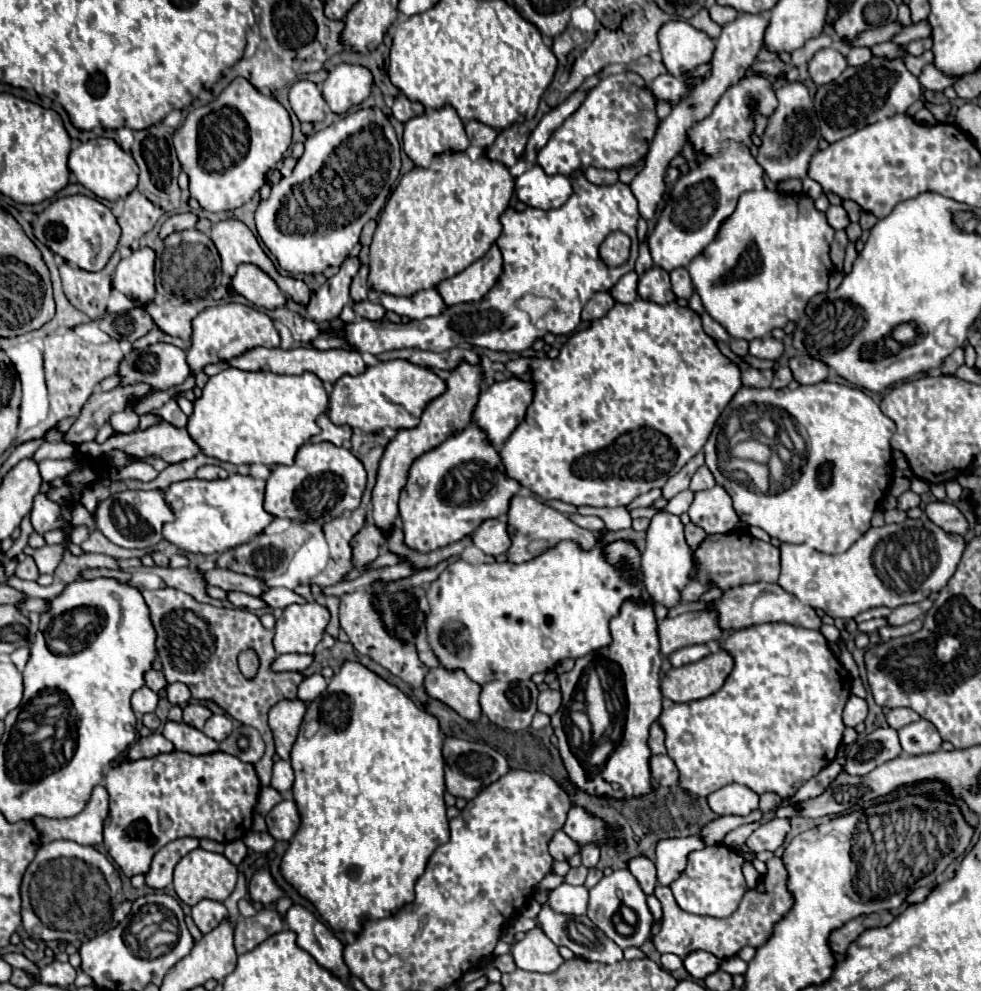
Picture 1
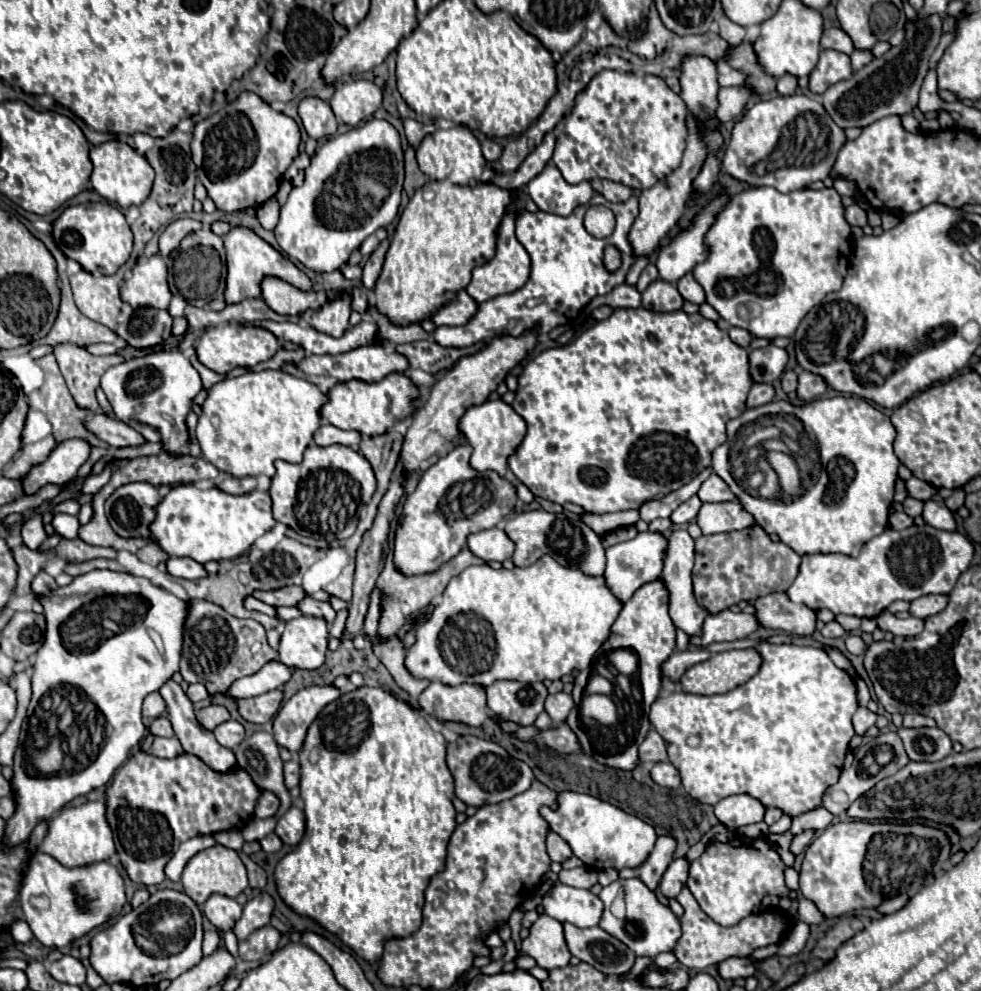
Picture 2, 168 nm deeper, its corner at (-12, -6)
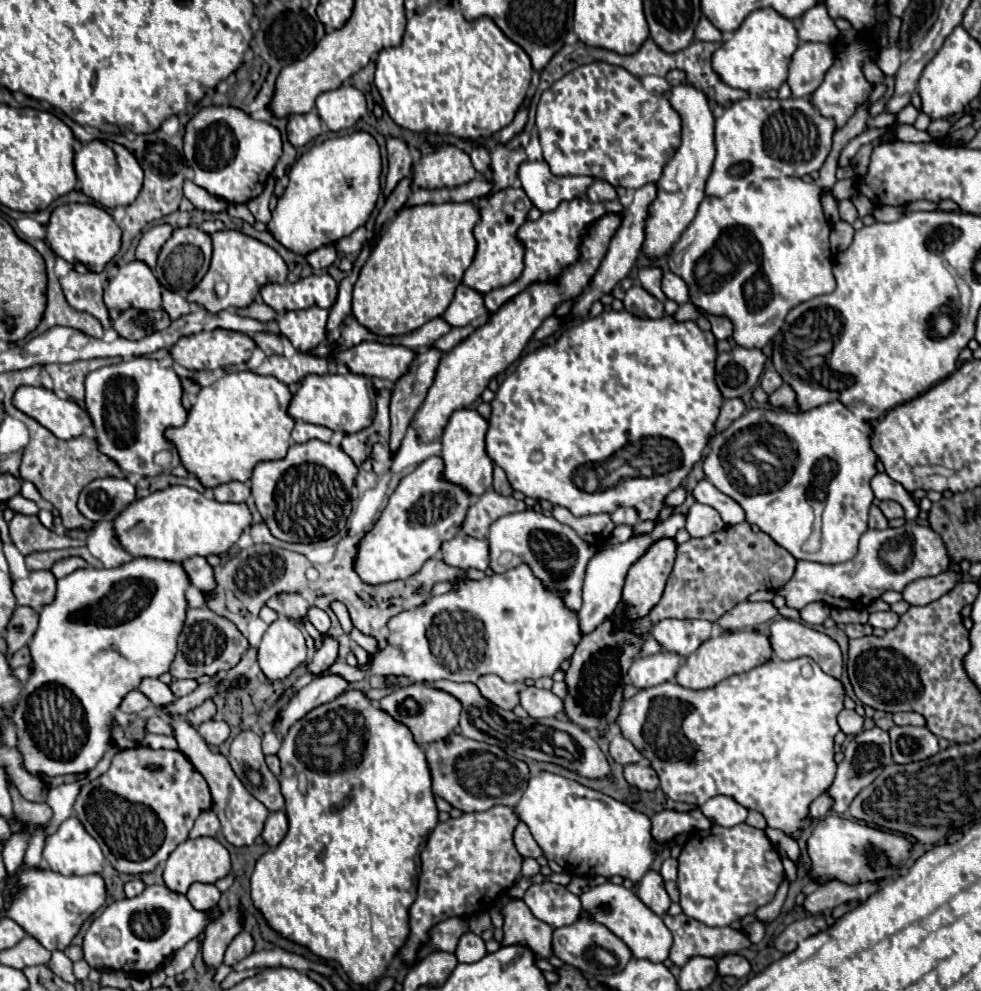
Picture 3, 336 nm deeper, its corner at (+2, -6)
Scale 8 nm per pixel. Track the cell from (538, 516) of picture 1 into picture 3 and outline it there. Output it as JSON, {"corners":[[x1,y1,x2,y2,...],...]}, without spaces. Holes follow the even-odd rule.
{"corners":[[524,510,516,514,508,514,498,518,488,532,490,544,490,568,494,572,506,572,522,562,526,562,532,572,546,582,550,590,568,590,564,602,568,602,570,610,580,610,580,586,584,580,584,570,592,554,596,552,594,546,588,546,570,526,560,524,552,516,544,516,542,512]]}

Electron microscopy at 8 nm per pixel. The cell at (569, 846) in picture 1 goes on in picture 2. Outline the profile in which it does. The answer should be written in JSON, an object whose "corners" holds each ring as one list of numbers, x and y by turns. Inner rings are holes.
{"corners":[[550,830,550,834,546,834,546,852,548,852,552,862,564,862,566,858,572,856,570,846,552,830]]}

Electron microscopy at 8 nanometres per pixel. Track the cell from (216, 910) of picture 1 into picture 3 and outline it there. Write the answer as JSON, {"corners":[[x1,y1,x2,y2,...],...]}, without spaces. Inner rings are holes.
{"corners":[[192,884,186,898,190,900,190,904,200,910,200,912,210,912,218,906,220,902,220,890,214,884]]}

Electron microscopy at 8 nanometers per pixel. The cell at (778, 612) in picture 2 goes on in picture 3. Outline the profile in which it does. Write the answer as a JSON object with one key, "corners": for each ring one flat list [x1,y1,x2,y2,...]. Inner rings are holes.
{"corners":[[780,618,772,622,770,644,774,656,780,660,810,656,826,674,838,680,842,676,844,662,842,662,840,646,824,632,818,632,790,618]]}

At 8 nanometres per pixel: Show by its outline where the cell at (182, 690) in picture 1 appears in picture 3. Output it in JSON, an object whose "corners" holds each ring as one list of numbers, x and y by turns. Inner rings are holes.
{"corners":[[174,680,174,682,170,684,170,690,172,690,172,694,174,694,176,698,182,698,182,696,194,692,196,686,198,686,196,680]]}

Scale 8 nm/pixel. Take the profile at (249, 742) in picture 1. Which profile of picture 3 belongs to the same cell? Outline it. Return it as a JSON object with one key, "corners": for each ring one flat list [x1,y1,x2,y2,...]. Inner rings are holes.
{"corners":[[250,730,240,732,230,744,228,760,232,764,234,774,246,786,246,790,254,798,258,798,266,808,270,808,270,812,284,808,284,796,280,792,280,784,264,762,258,734]]}

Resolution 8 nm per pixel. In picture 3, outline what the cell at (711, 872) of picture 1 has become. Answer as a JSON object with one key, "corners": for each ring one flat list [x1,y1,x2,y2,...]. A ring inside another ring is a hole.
{"corners":[[748,824,734,828,712,826,706,832,692,834,678,856,680,906,684,914,706,926,730,926,746,914,754,914,758,906,768,904,782,876,780,854,764,830]]}

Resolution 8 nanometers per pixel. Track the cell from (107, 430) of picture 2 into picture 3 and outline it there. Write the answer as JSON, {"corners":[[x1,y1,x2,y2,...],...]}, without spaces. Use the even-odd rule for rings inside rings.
{"corners":[[20,386,14,394,14,406,38,420,54,436,62,440,78,438,84,434,84,428,92,426,92,420,84,408,72,400,58,398,52,390]]}

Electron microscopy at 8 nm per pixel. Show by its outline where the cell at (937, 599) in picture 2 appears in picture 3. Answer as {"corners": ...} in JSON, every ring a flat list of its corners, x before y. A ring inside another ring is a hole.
{"corners":[[944,572,944,574,938,574,936,578,920,578,906,586,906,590,902,592,902,598,910,606,926,606,938,600,940,596,944,596,946,592,950,592,958,580,960,576,954,572]]}

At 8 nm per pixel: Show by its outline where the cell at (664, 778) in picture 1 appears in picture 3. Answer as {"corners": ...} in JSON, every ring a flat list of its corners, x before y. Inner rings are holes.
{"corners":[[628,764,624,766,624,778,628,784,640,788,640,790,656,790,658,788,658,776,652,770,650,764]]}

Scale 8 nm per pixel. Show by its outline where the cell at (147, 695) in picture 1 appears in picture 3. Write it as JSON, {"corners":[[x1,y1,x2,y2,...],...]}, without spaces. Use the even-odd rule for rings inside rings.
{"corners":[[132,690,126,694,126,698,122,700,120,704,120,710,122,712,128,712,128,714,138,714,142,712,144,708,150,706,150,700,140,692,140,690]]}

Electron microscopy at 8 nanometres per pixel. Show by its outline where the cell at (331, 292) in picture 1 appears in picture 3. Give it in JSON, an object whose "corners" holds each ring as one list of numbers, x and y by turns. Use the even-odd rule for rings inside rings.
{"corners":[[312,306,306,310,284,312,278,320,280,334,288,338,296,350,306,352,322,342,326,342,326,322,328,310,320,306]]}

